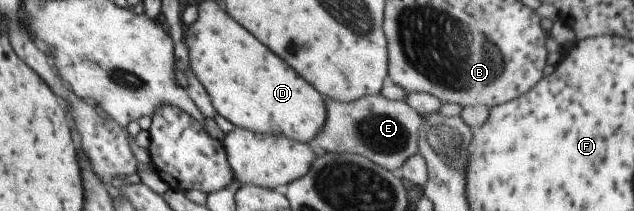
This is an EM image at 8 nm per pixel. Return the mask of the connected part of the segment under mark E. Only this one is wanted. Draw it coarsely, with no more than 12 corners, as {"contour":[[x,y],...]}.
{"contour":[[381,94],[325,98],[315,140],[389,171],[418,152],[421,113]]}

